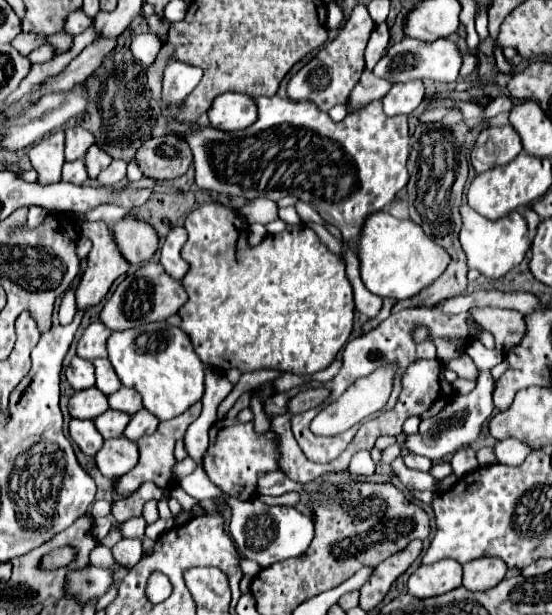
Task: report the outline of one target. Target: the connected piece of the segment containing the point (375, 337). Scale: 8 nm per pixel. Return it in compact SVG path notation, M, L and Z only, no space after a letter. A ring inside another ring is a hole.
M415 307L415 309L405 309L401 313L391 313L379 327L371 329L369 333L365 333L361 337L351 339L345 345L345 349L343 349L343 365L341 365L339 373L331 381L324 384L325 387L331 389L332 398L329 398L328 402L336 401L341 396L341 393L345 393L345 389L351 383L355 383L359 377L365 377L365 375L373 373L383 363L396 363L399 371L394 381L393 391L387 402L387 410L392 409L402 390L401 375L403 376L405 369L417 359L433 359L435 357L435 345L433 345L435 337L461 337L465 343L475 339L475 329L471 329L467 325L467 317L469 317L469 313L443 315L443 313L437 313L433 309L425 309L425 307ZM417 325L427 327L431 337L421 341L421 343L415 343L413 341L413 329Z

